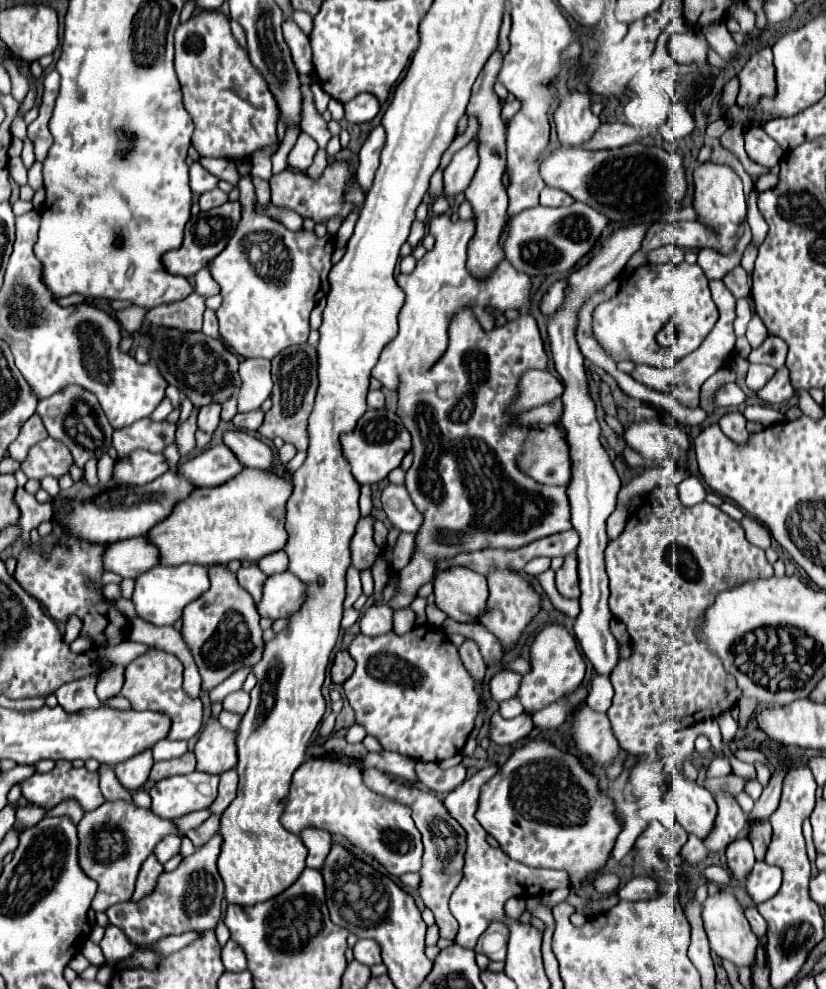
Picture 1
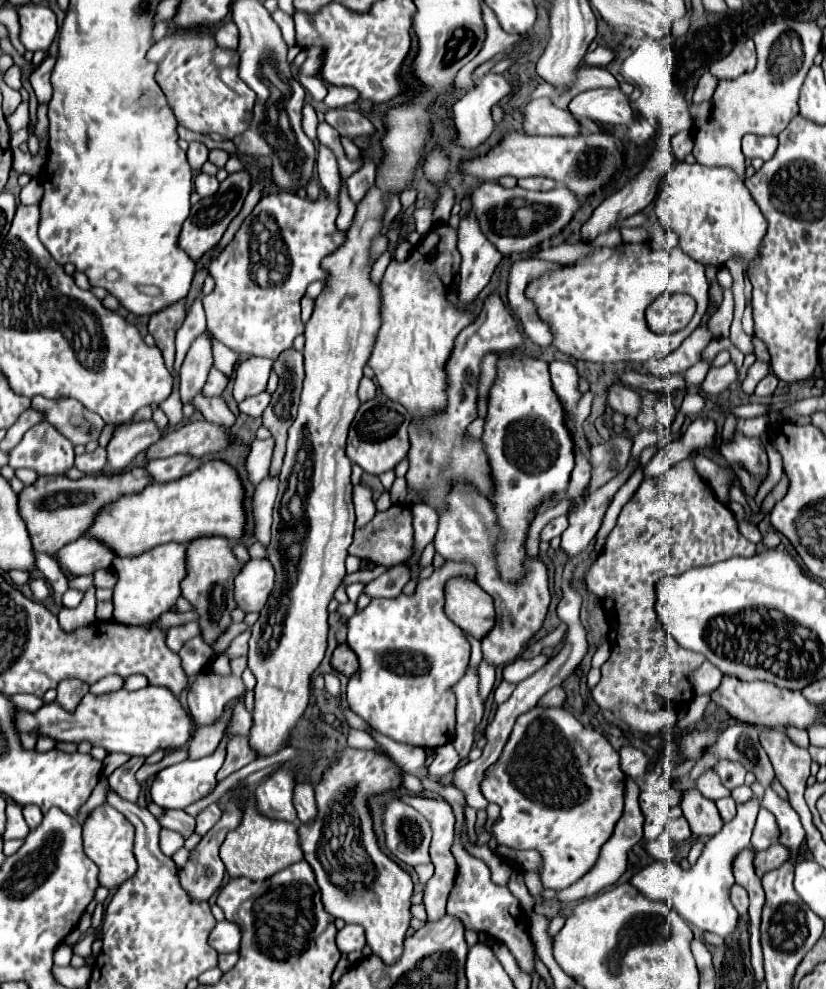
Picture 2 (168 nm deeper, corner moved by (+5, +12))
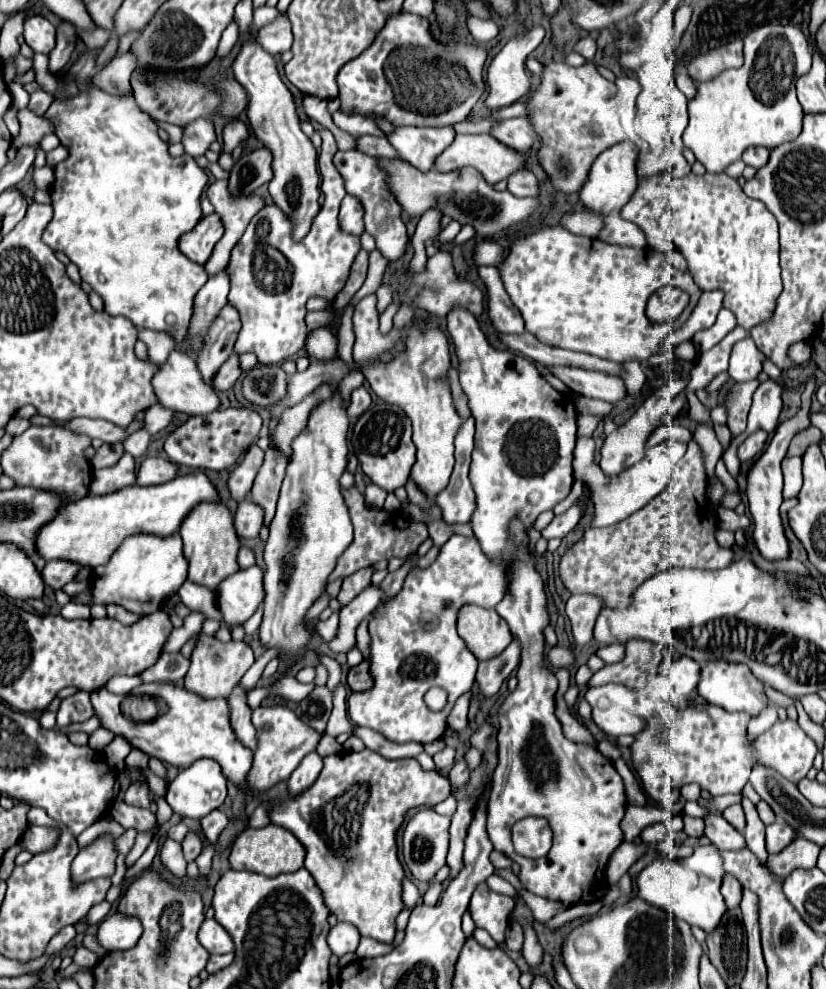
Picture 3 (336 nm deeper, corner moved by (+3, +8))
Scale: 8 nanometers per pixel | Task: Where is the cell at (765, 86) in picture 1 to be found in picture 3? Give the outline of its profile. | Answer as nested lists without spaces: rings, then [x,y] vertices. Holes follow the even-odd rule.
[[[742,41],[728,43],[726,47],[718,47],[706,55],[700,55],[692,59],[688,65],[688,73],[694,81],[702,83],[708,79],[716,79],[722,71],[726,69],[738,69],[744,63],[744,53],[742,53]]]

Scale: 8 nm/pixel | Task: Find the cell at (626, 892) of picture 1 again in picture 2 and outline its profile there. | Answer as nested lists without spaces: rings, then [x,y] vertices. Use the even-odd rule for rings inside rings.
[[[756,799],[738,805],[738,815],[732,821],[724,823],[718,835],[706,841],[702,855],[690,869],[682,869],[674,861],[654,861],[646,865],[642,871],[638,871],[630,879],[630,883],[648,899],[660,899],[670,903],[684,921],[698,927],[700,931],[712,931],[720,937],[730,935],[738,923],[738,913],[730,903],[730,887],[734,885],[732,863],[736,855],[750,845],[750,835],[756,823],[758,809],[760,805]]]

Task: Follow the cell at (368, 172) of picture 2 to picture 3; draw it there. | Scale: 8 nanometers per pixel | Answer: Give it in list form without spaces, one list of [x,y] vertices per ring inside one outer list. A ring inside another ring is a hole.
[[[354,195],[344,197],[342,207],[340,207],[340,221],[342,221],[342,229],[346,229],[354,235],[362,235],[362,231],[364,231],[364,207]]]

